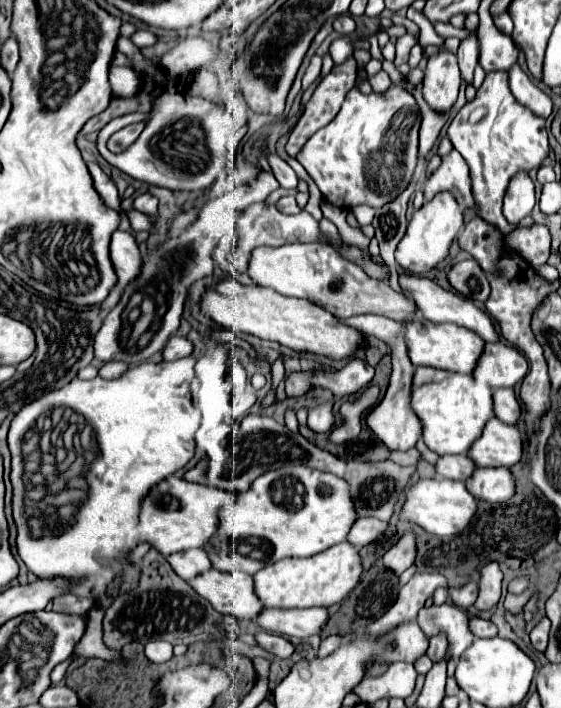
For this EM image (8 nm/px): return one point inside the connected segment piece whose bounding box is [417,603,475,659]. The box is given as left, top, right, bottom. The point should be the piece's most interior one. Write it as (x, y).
(449, 619)

